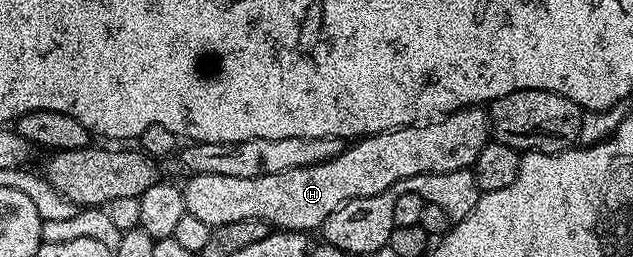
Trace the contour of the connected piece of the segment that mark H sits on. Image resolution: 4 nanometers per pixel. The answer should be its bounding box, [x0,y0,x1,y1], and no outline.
[182,105,492,233]

